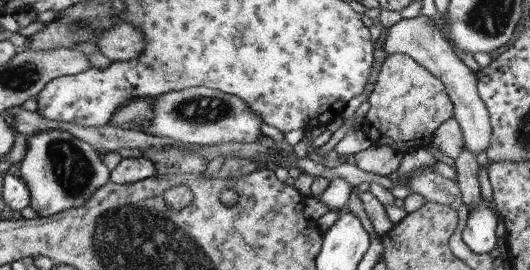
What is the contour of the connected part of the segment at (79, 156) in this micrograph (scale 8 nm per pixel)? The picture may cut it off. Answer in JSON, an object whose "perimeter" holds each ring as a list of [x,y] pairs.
{"perimeter":[[[46,129],[29,134],[26,150],[19,164],[19,176],[29,190],[29,204],[37,216],[53,216],[58,212],[77,208],[99,186],[109,181],[110,170],[99,161],[96,151],[83,140],[61,129]]]}

